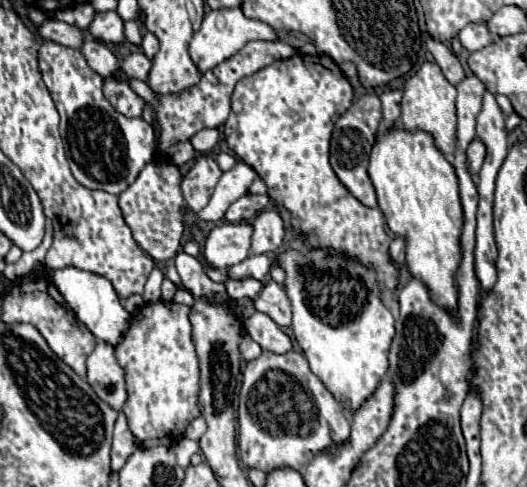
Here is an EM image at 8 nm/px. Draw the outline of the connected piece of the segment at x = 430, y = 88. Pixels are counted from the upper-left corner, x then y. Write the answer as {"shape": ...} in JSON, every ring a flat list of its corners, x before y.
{"shape":[[423,63,421,69,405,83,401,101,401,125,407,131,425,131,433,137,435,147,445,155,453,157,457,147,457,115,455,115,455,87,443,77,437,63]]}

